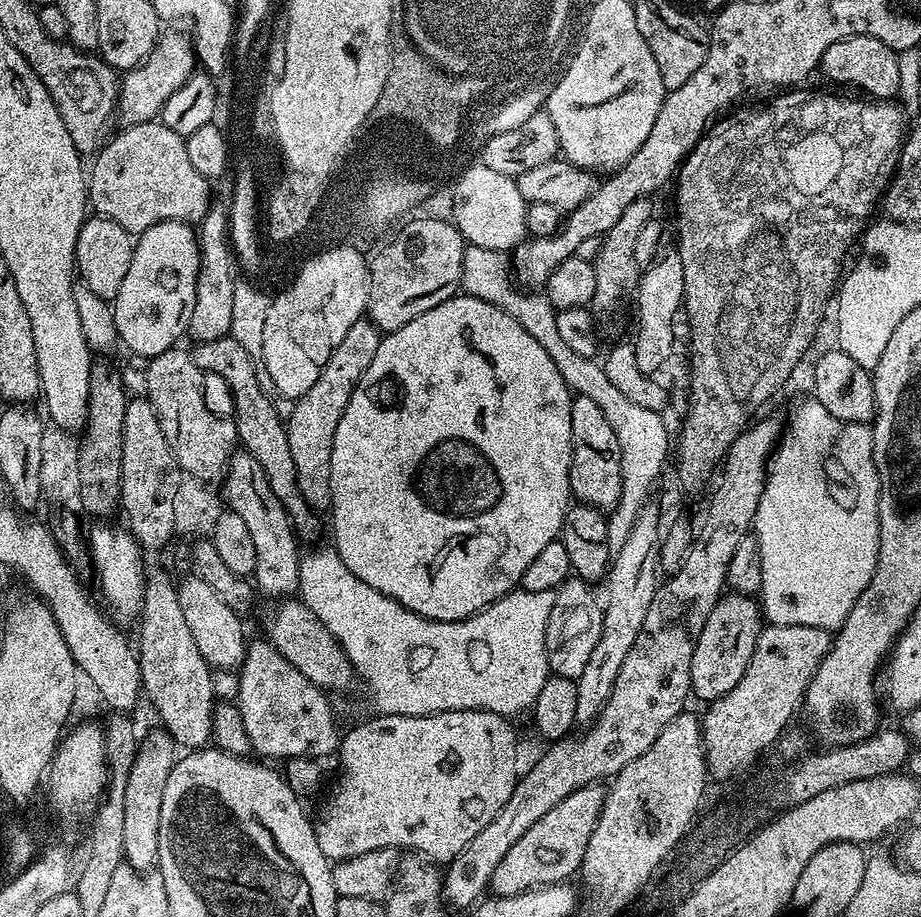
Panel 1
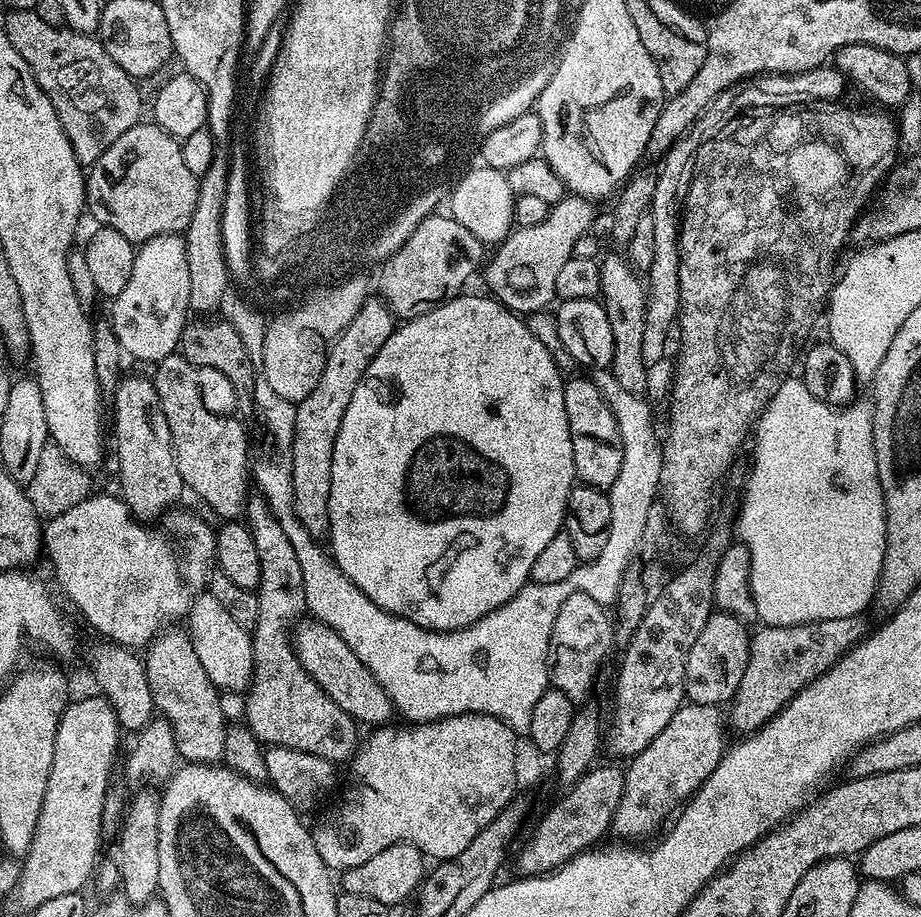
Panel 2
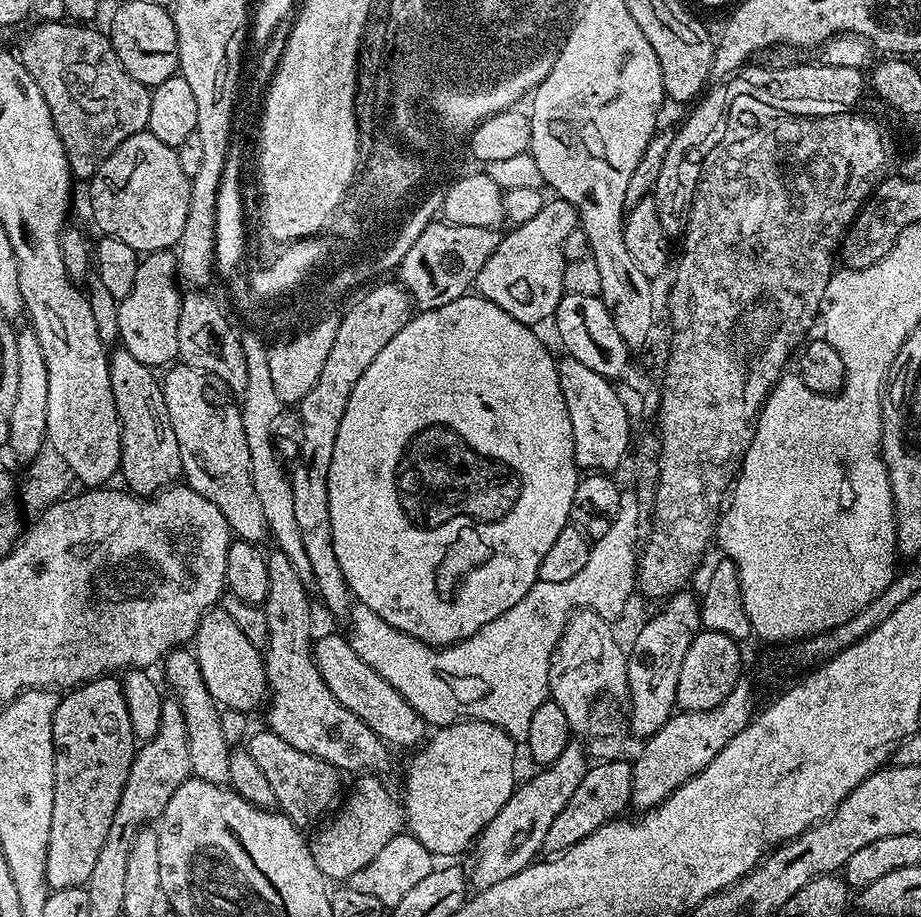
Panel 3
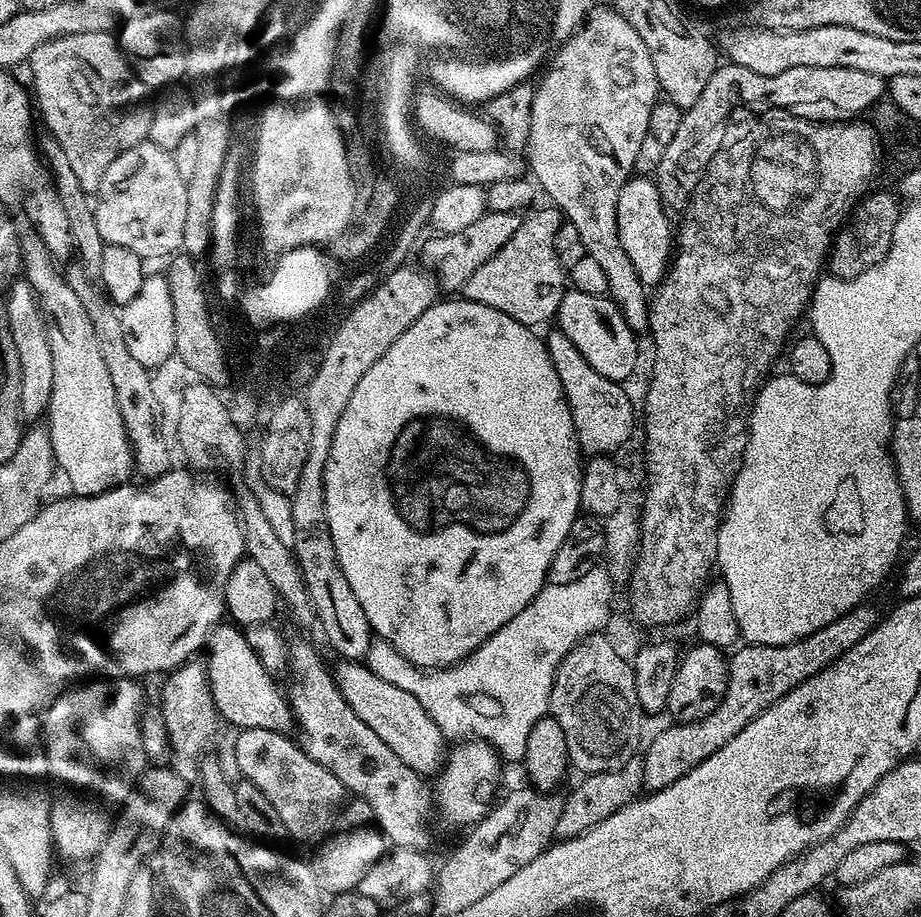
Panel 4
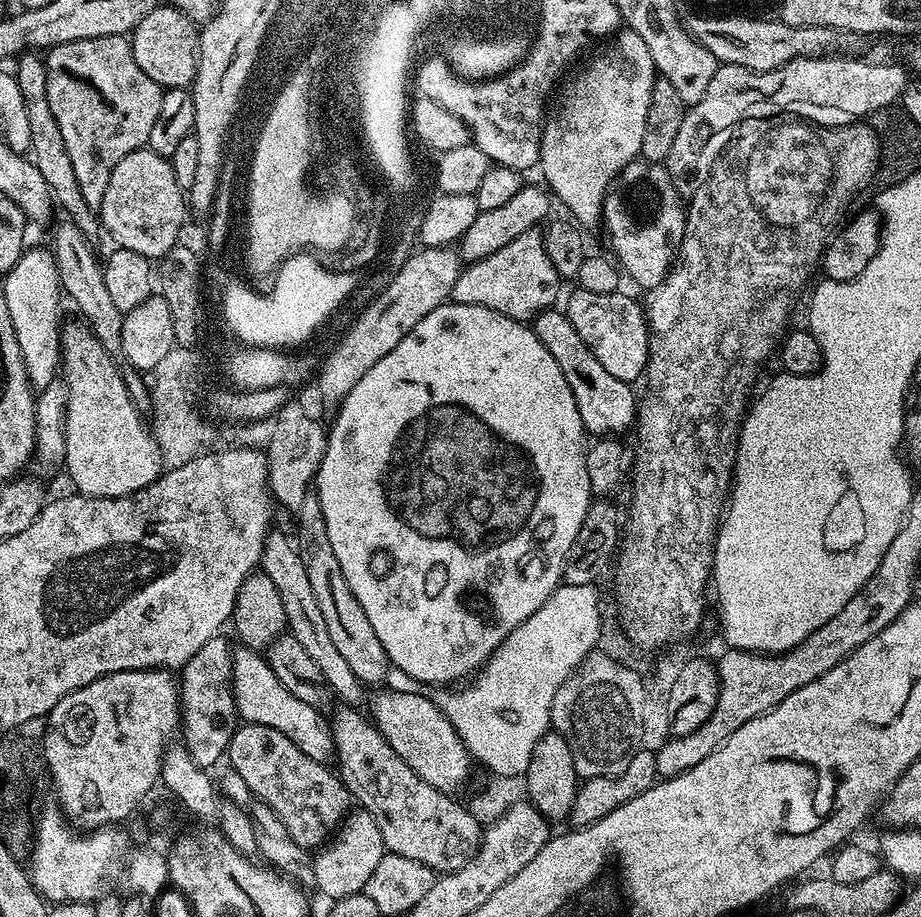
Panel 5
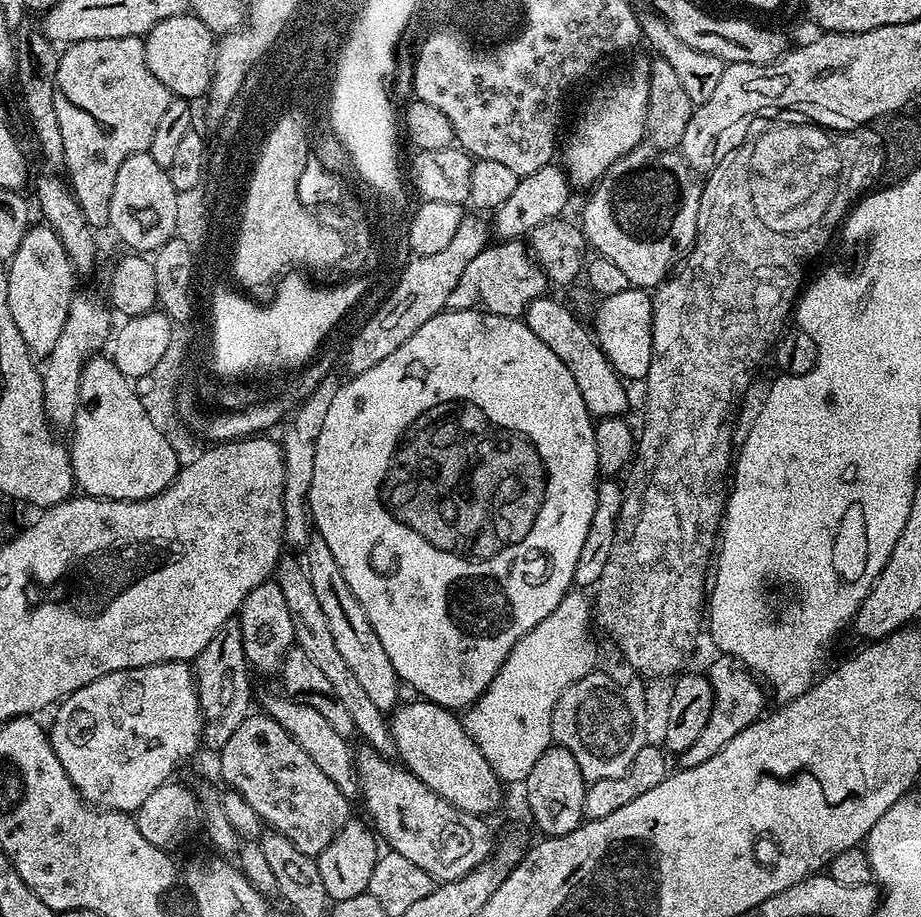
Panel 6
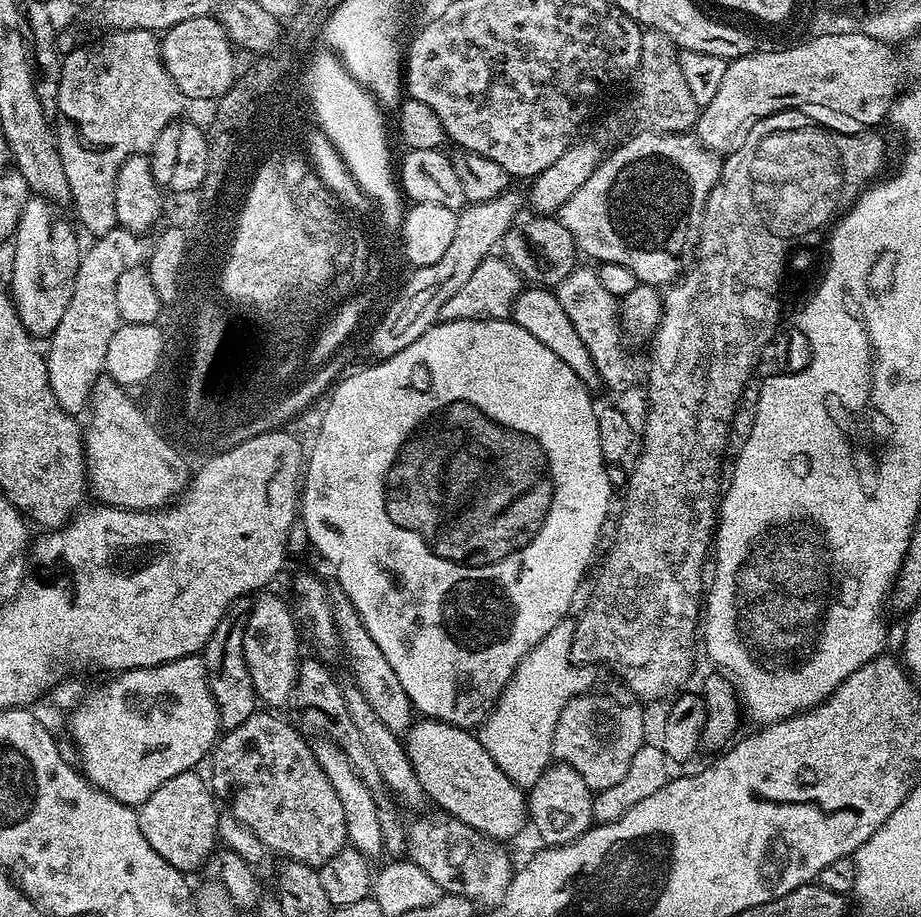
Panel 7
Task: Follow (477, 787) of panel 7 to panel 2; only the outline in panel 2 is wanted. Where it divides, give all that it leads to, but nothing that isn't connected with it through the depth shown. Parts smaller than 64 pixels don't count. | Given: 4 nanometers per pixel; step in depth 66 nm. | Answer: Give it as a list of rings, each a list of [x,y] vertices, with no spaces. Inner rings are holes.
[[[315,618],[301,619],[294,629],[294,643],[296,657],[310,678],[314,678],[314,682],[318,682],[318,686],[322,686],[322,690],[326,690],[326,694],[330,694],[330,698],[334,698],[334,702],[338,702],[338,706],[346,710],[346,714],[350,714],[353,720],[367,726],[384,726],[391,721],[388,719],[394,716],[394,709],[386,690],[382,690],[374,674],[370,674],[358,654],[354,654],[354,650],[342,642],[332,627]]]

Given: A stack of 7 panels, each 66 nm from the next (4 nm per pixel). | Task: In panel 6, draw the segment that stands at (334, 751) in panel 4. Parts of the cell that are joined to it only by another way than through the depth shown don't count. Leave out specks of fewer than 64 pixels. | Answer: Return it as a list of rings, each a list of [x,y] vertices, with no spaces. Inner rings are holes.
[[[357,747],[354,759],[360,781],[359,795],[364,796],[375,831],[382,840],[384,835],[391,851],[410,858],[414,866],[426,870],[436,882],[462,878],[490,859],[494,839],[485,817],[458,810],[395,759],[378,754],[372,748]]]

